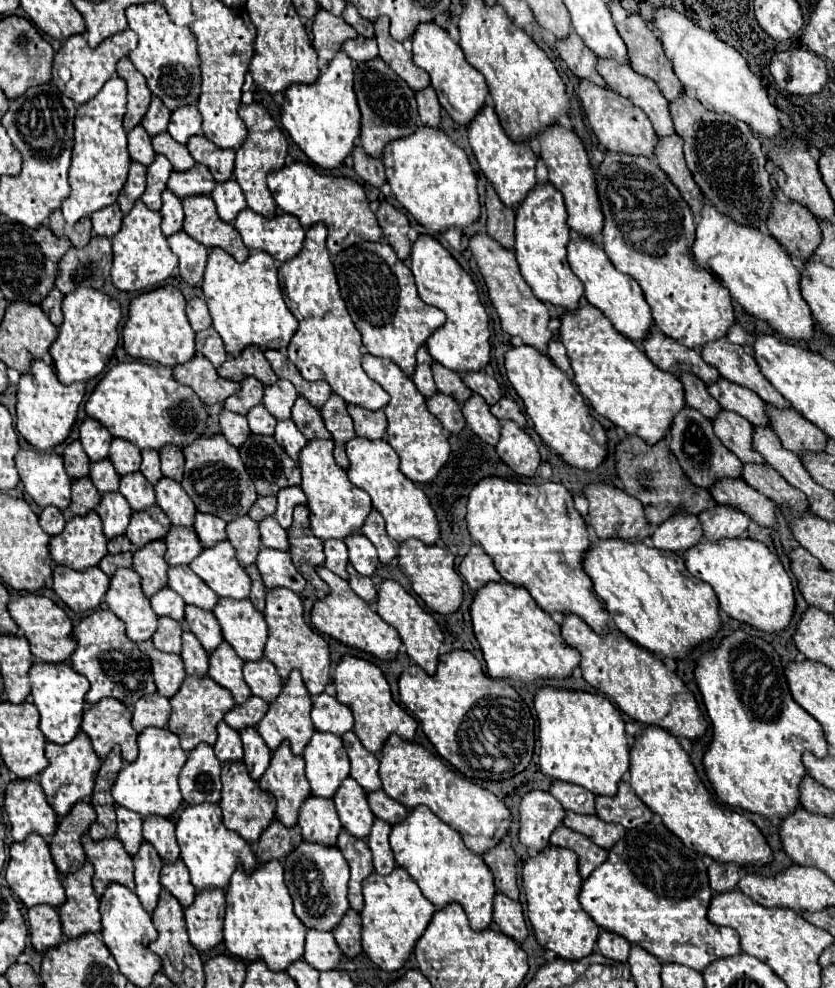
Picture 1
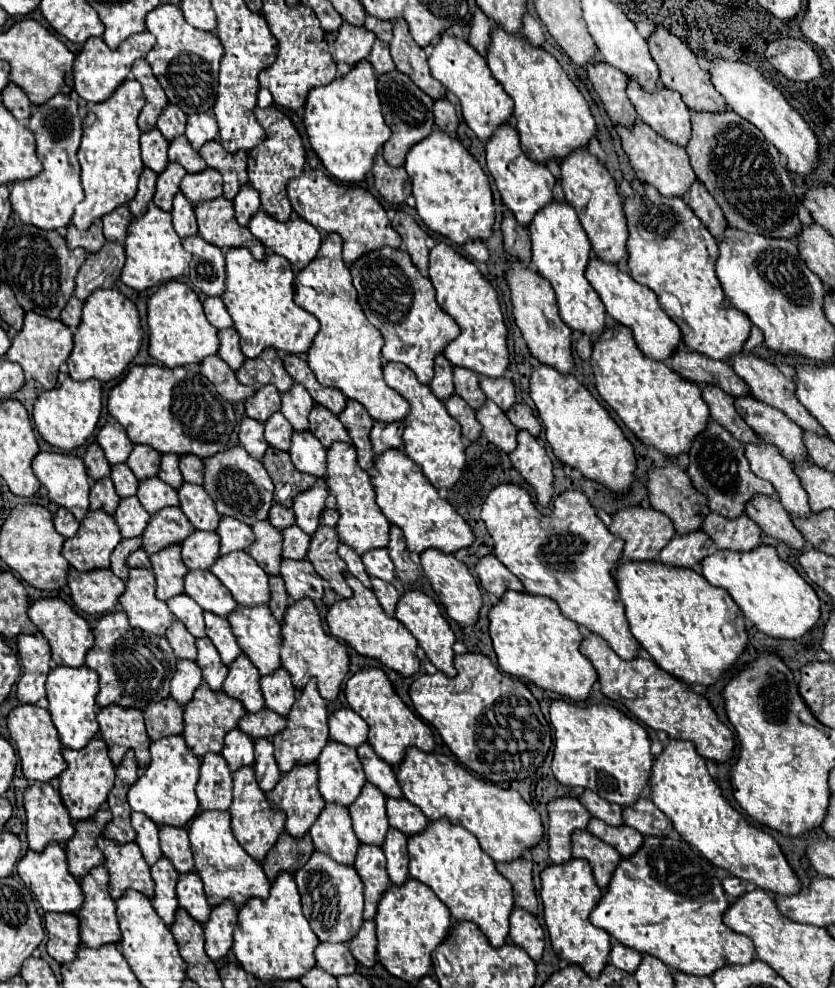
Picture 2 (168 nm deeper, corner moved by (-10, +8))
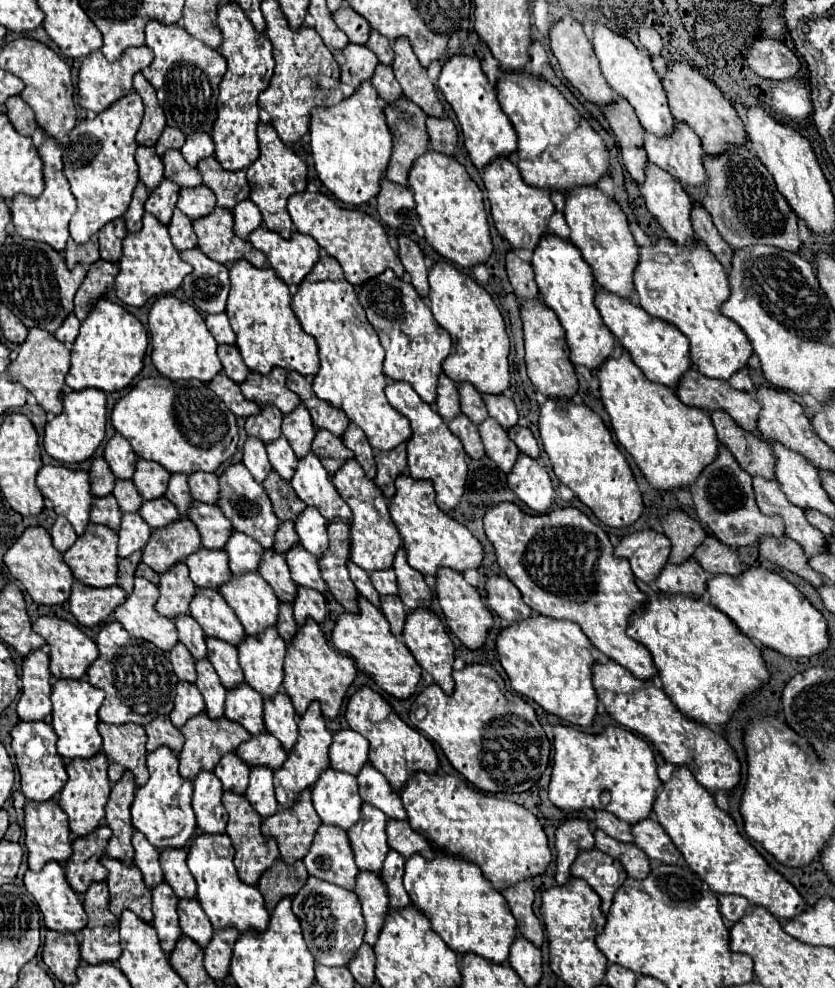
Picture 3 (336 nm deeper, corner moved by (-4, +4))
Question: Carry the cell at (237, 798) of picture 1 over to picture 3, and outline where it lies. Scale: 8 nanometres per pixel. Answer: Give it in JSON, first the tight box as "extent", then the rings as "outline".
{"extent":[223,792,279,886],"outline":[[[233,792],[223,794],[223,806],[229,812],[227,836],[231,838],[233,848],[235,848],[235,868],[237,868],[237,874],[249,886],[257,886],[261,874],[265,870],[269,870],[275,864],[275,860],[279,858],[277,844],[275,844],[273,838],[265,838],[261,834],[261,816],[253,810],[253,806],[247,802],[245,796],[239,796],[239,794],[233,794]]]}

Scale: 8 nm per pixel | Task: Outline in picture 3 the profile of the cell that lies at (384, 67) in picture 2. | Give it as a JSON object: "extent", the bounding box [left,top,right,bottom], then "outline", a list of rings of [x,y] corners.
{"extent":[371,64,403,102],"outline":[[[377,64],[377,70],[371,78],[371,84],[375,86],[375,90],[379,92],[379,96],[385,100],[385,102],[395,102],[403,96],[403,90],[399,86],[399,82],[395,80],[395,74],[393,74],[393,68],[391,66],[385,66],[385,64]]]}

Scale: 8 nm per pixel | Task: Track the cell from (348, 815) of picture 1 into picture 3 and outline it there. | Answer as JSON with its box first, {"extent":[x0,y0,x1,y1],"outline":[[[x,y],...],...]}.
{"extent":[347,804,389,872],"outline":[[[363,804],[361,820],[347,832],[361,872],[381,872],[383,860],[389,854],[385,826],[387,816],[375,806]]]}

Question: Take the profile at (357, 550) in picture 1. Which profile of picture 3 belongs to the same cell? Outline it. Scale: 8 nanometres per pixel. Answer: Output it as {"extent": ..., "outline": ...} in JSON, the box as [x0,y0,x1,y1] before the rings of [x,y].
{"extent":[369,570,397,596],"outline":[[[375,570],[369,576],[371,576],[371,582],[373,582],[375,590],[381,596],[397,594],[397,578],[395,578],[395,572],[393,570]]]}

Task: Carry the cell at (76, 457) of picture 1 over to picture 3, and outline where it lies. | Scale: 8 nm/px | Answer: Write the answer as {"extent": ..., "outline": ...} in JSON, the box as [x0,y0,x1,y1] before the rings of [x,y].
{"extent":[89,458,115,496],"outline":[[[97,458],[89,470],[91,476],[91,490],[95,496],[109,496],[113,492],[115,486],[115,476],[111,472],[111,468],[107,466],[107,462],[103,458]]]}

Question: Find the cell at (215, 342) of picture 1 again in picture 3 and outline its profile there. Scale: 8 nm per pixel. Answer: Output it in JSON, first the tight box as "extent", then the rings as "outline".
{"extent":[219,346,249,384],"outline":[[[219,346],[219,358],[221,358],[225,374],[231,380],[235,380],[237,384],[245,382],[245,378],[249,374],[249,368],[243,362],[243,358],[241,358],[241,354],[239,354],[239,350],[235,346]]]}

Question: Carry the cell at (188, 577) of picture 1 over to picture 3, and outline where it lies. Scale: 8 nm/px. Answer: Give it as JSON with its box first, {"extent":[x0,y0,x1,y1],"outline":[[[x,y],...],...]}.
{"extent":[189,590,247,646],"outline":[[[197,590],[189,608],[207,638],[219,638],[233,646],[239,646],[247,638],[241,622],[217,590]]]}

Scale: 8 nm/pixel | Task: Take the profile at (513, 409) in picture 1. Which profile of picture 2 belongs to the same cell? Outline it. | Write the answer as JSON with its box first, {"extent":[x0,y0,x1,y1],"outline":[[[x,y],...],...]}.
{"extent":[507,404,541,436],"outline":[[[513,404],[509,410],[507,410],[507,416],[509,420],[521,430],[529,430],[533,436],[539,436],[541,432],[541,426],[533,414],[533,410],[527,406],[527,404]]]}

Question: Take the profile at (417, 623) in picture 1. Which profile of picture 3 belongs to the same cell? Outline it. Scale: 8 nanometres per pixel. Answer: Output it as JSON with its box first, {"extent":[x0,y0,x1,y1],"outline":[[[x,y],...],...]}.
{"extent":[403,608,455,694],"outline":[[[425,608],[413,610],[413,612],[407,614],[407,620],[405,620],[403,642],[411,650],[411,654],[415,656],[417,664],[435,678],[435,684],[439,684],[447,694],[451,694],[453,688],[455,688],[455,682],[453,682],[453,676],[451,676],[453,674],[455,648],[453,648],[453,642],[447,634],[443,622],[431,610],[425,610]]]}

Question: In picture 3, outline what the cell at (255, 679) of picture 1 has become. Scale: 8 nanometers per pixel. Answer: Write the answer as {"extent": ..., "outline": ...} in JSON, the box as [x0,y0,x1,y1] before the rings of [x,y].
{"extent":[265,694,297,752],"outline":[[[277,694],[265,700],[265,728],[273,734],[285,752],[295,746],[297,740],[297,722],[295,722],[295,708],[287,694]]]}

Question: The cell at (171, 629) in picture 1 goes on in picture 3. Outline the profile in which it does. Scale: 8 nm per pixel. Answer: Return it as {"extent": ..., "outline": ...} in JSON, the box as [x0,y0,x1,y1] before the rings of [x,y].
{"extent":[169,642,197,684],"outline":[[[181,642],[169,652],[169,658],[171,658],[171,664],[173,664],[173,670],[175,670],[177,678],[181,682],[195,684],[195,680],[197,680],[195,660],[193,660],[193,656],[187,652],[187,648]]]}

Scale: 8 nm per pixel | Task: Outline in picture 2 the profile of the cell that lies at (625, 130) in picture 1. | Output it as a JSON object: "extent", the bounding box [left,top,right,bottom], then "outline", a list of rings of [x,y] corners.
{"extent":[615,118,695,196],"outline":[[[637,118],[635,126],[617,126],[615,124],[617,134],[621,136],[621,144],[625,154],[629,156],[629,162],[633,166],[633,170],[641,172],[643,180],[653,184],[661,194],[665,196],[683,196],[689,188],[689,184],[695,180],[693,168],[689,166],[689,156],[685,146],[673,146],[673,142],[665,142],[665,138],[659,138],[659,134],[645,126],[645,122],[641,122],[641,118]]]}

